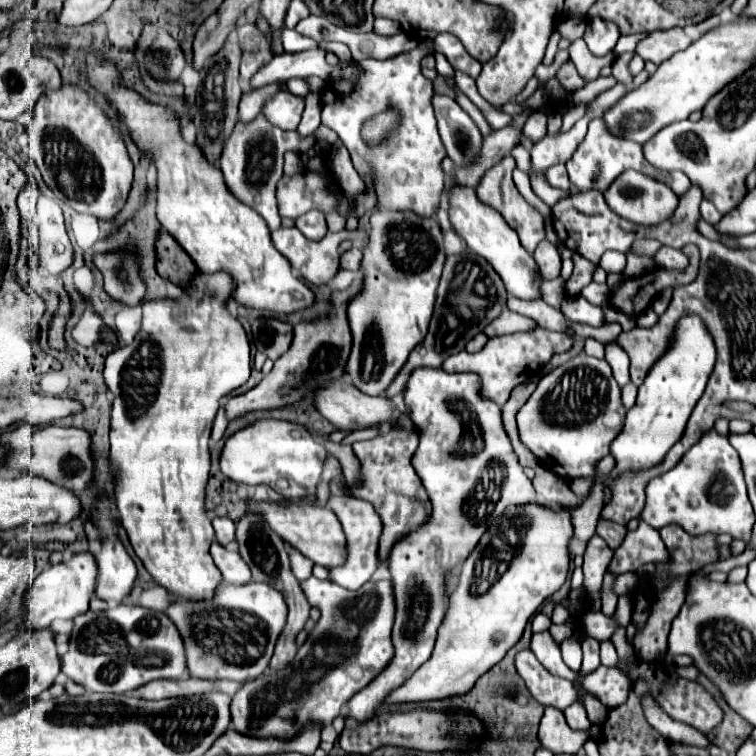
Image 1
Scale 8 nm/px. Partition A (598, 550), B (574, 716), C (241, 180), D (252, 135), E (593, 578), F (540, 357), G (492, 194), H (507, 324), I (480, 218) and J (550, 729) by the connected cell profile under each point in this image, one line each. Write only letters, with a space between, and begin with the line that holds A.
A E
B
C D
F
G
H
I
J

